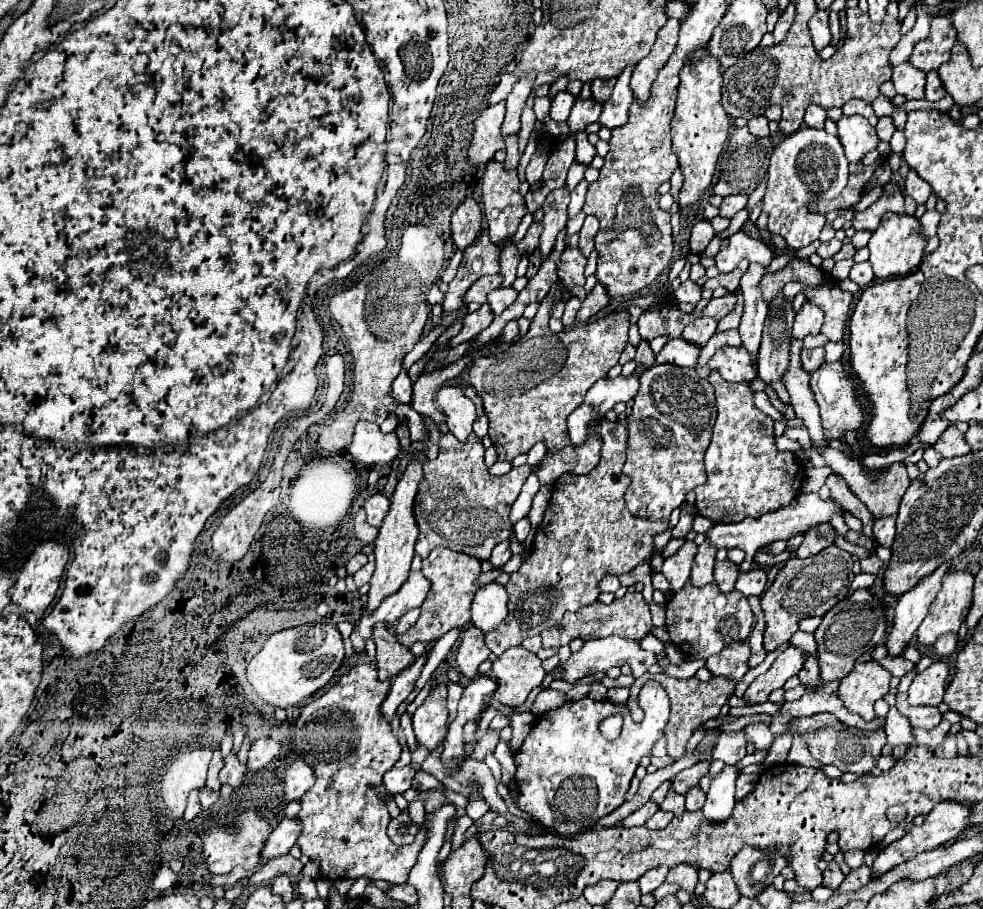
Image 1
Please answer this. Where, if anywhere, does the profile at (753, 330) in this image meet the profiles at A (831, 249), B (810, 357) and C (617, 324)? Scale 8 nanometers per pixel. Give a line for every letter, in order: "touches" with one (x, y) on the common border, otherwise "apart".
A: apart
B: apart
C: apart

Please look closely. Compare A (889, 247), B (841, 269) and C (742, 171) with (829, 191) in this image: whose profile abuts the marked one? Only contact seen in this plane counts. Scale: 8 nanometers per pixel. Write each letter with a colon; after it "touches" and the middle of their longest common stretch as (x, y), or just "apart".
A: apart
B: apart
C: touches (770, 156)

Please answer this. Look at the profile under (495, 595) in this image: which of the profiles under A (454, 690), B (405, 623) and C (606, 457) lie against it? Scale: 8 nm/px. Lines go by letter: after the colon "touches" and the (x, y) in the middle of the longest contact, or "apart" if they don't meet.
A: apart
B: apart
C: touches (507, 598)

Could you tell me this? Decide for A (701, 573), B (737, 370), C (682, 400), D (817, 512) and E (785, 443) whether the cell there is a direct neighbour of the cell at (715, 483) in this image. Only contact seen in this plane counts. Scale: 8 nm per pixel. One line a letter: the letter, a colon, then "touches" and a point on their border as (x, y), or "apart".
A: apart
B: touches (729, 380)
C: touches (711, 433)
D: touches (758, 516)
E: touches (782, 450)

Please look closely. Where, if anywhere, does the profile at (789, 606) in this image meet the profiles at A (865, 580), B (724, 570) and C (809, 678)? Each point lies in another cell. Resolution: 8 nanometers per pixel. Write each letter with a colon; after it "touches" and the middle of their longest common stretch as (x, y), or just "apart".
A: touches (850, 584)
B: apart
C: apart

